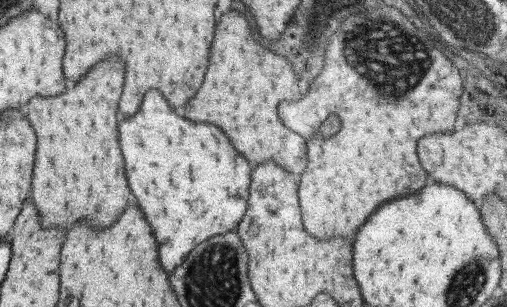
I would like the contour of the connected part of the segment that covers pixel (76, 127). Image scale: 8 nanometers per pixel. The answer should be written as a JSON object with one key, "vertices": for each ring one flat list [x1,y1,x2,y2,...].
{"vertices":[[118,58,102,60,82,80,56,98,32,98,26,118,36,132,32,168,32,202,42,228,84,218,94,230,110,226,128,204,128,186,116,134,116,104,122,90,124,64]]}

